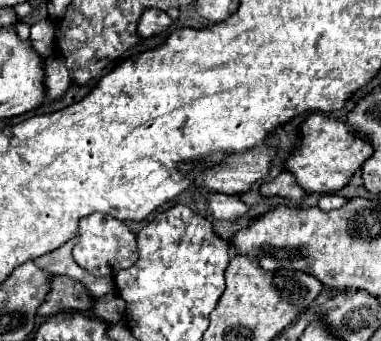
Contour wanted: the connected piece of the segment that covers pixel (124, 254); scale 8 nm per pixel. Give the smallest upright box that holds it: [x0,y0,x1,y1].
[74,213,138,277]

